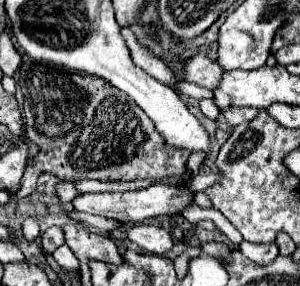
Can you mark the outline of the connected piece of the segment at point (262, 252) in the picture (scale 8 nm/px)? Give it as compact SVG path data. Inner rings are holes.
M243 240L239 244L239 250L243 252L243 256L247 256L249 260L257 262L257 264L271 264L277 258L277 244L275 242L247 242Z

